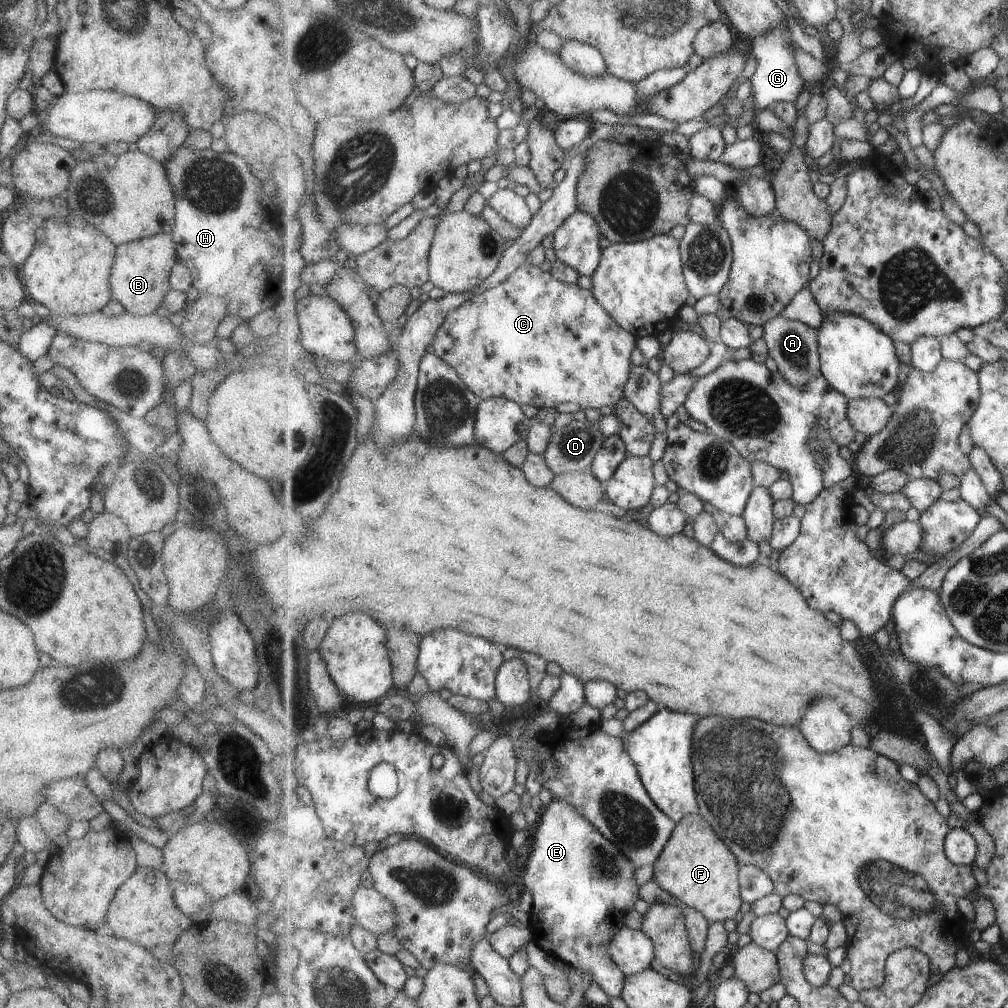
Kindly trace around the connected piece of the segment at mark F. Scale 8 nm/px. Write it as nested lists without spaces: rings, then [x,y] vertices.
[[[701,814],[687,815],[675,827],[657,863],[653,878],[681,904],[702,912],[710,923],[735,918],[743,906],[738,857]]]

